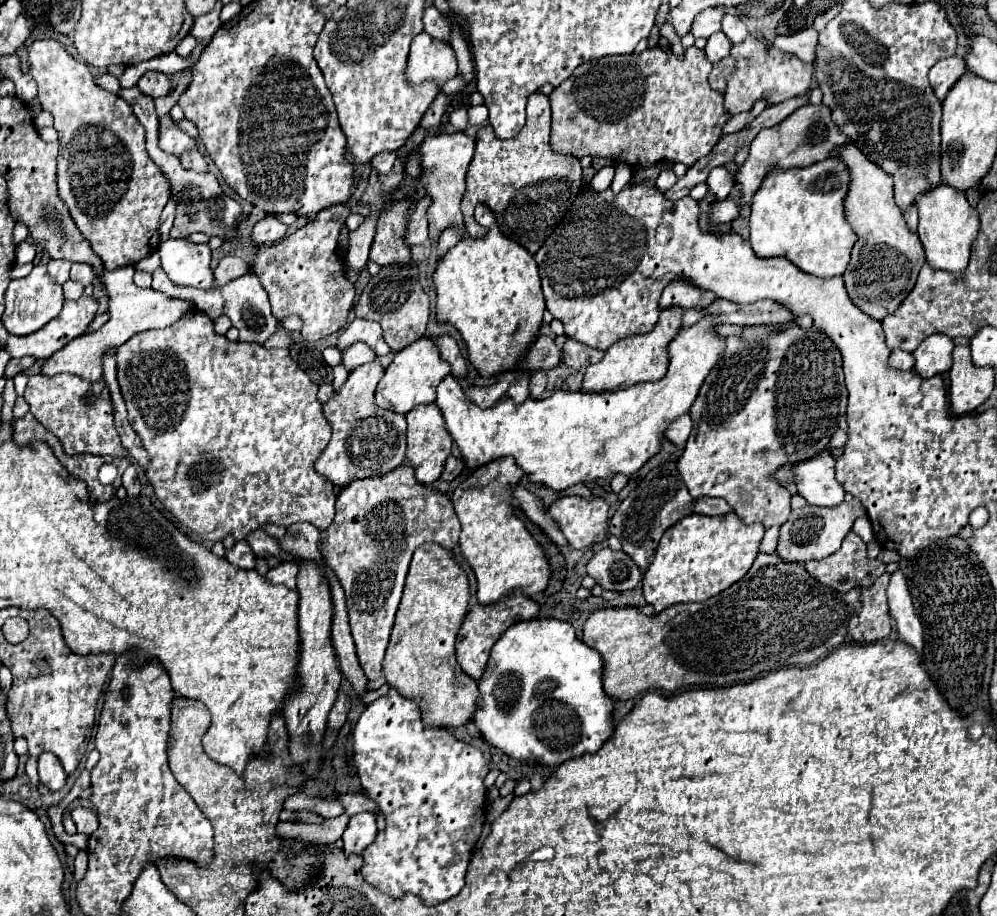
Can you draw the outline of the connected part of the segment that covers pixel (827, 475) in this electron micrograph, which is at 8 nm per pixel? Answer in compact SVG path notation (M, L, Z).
M820 451L812 459L794 465L794 483L798 495L810 505L834 507L844 501L844 487L834 477L834 457L830 451Z

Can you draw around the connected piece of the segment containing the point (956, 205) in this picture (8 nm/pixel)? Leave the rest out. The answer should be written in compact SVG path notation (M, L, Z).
M938 185L930 193L916 197L916 205L920 211L918 235L926 251L926 263L930 263L934 269L952 273L964 271L970 261L970 245L978 235L978 213L974 207L970 207L966 195L958 189Z

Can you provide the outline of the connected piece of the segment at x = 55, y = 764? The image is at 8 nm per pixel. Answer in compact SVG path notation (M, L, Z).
M42 753L38 757L38 773L40 773L40 781L52 791L62 789L68 779L62 763L54 753Z

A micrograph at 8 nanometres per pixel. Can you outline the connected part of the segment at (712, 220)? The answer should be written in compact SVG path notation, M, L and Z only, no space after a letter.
M720 201L714 203L708 215L710 225L730 225L738 215L740 215L740 203L738 201Z

